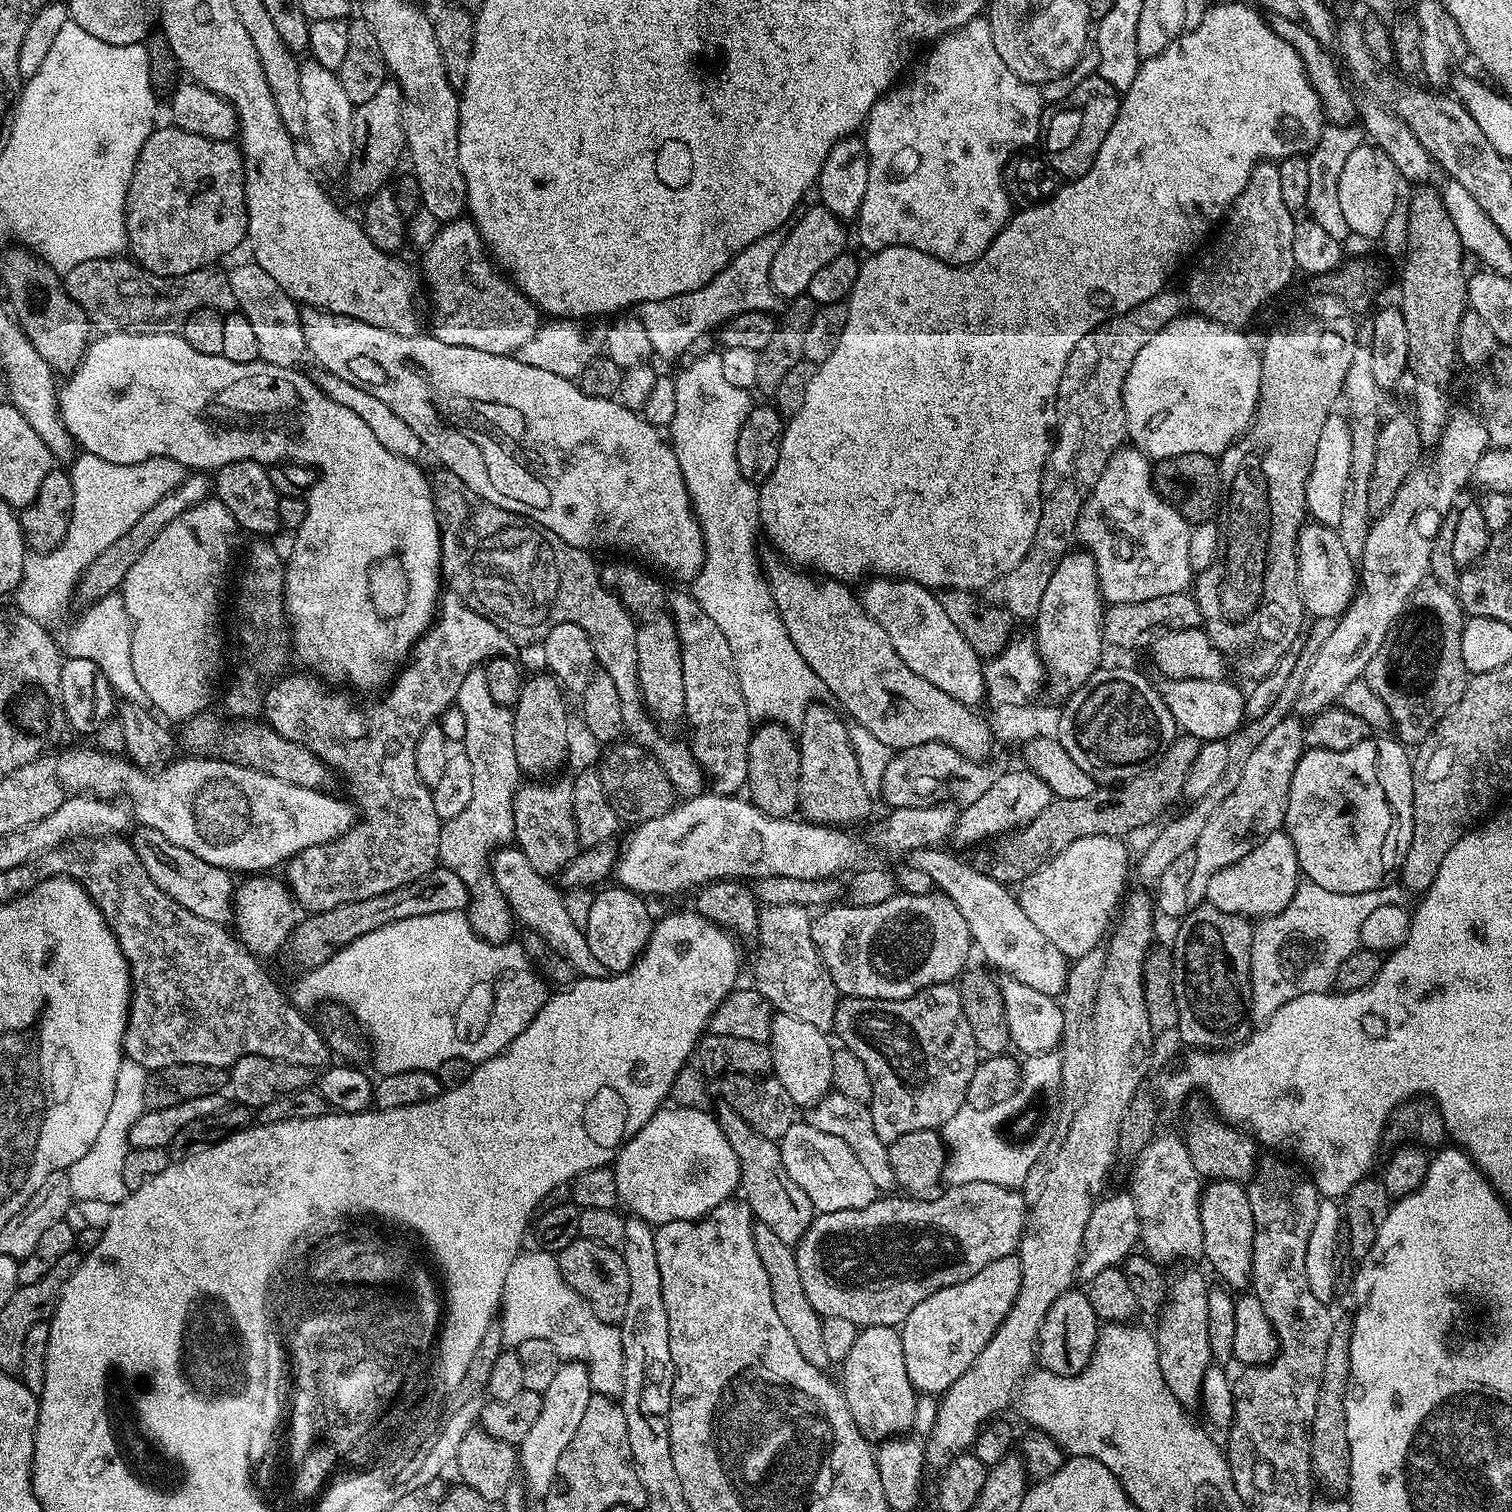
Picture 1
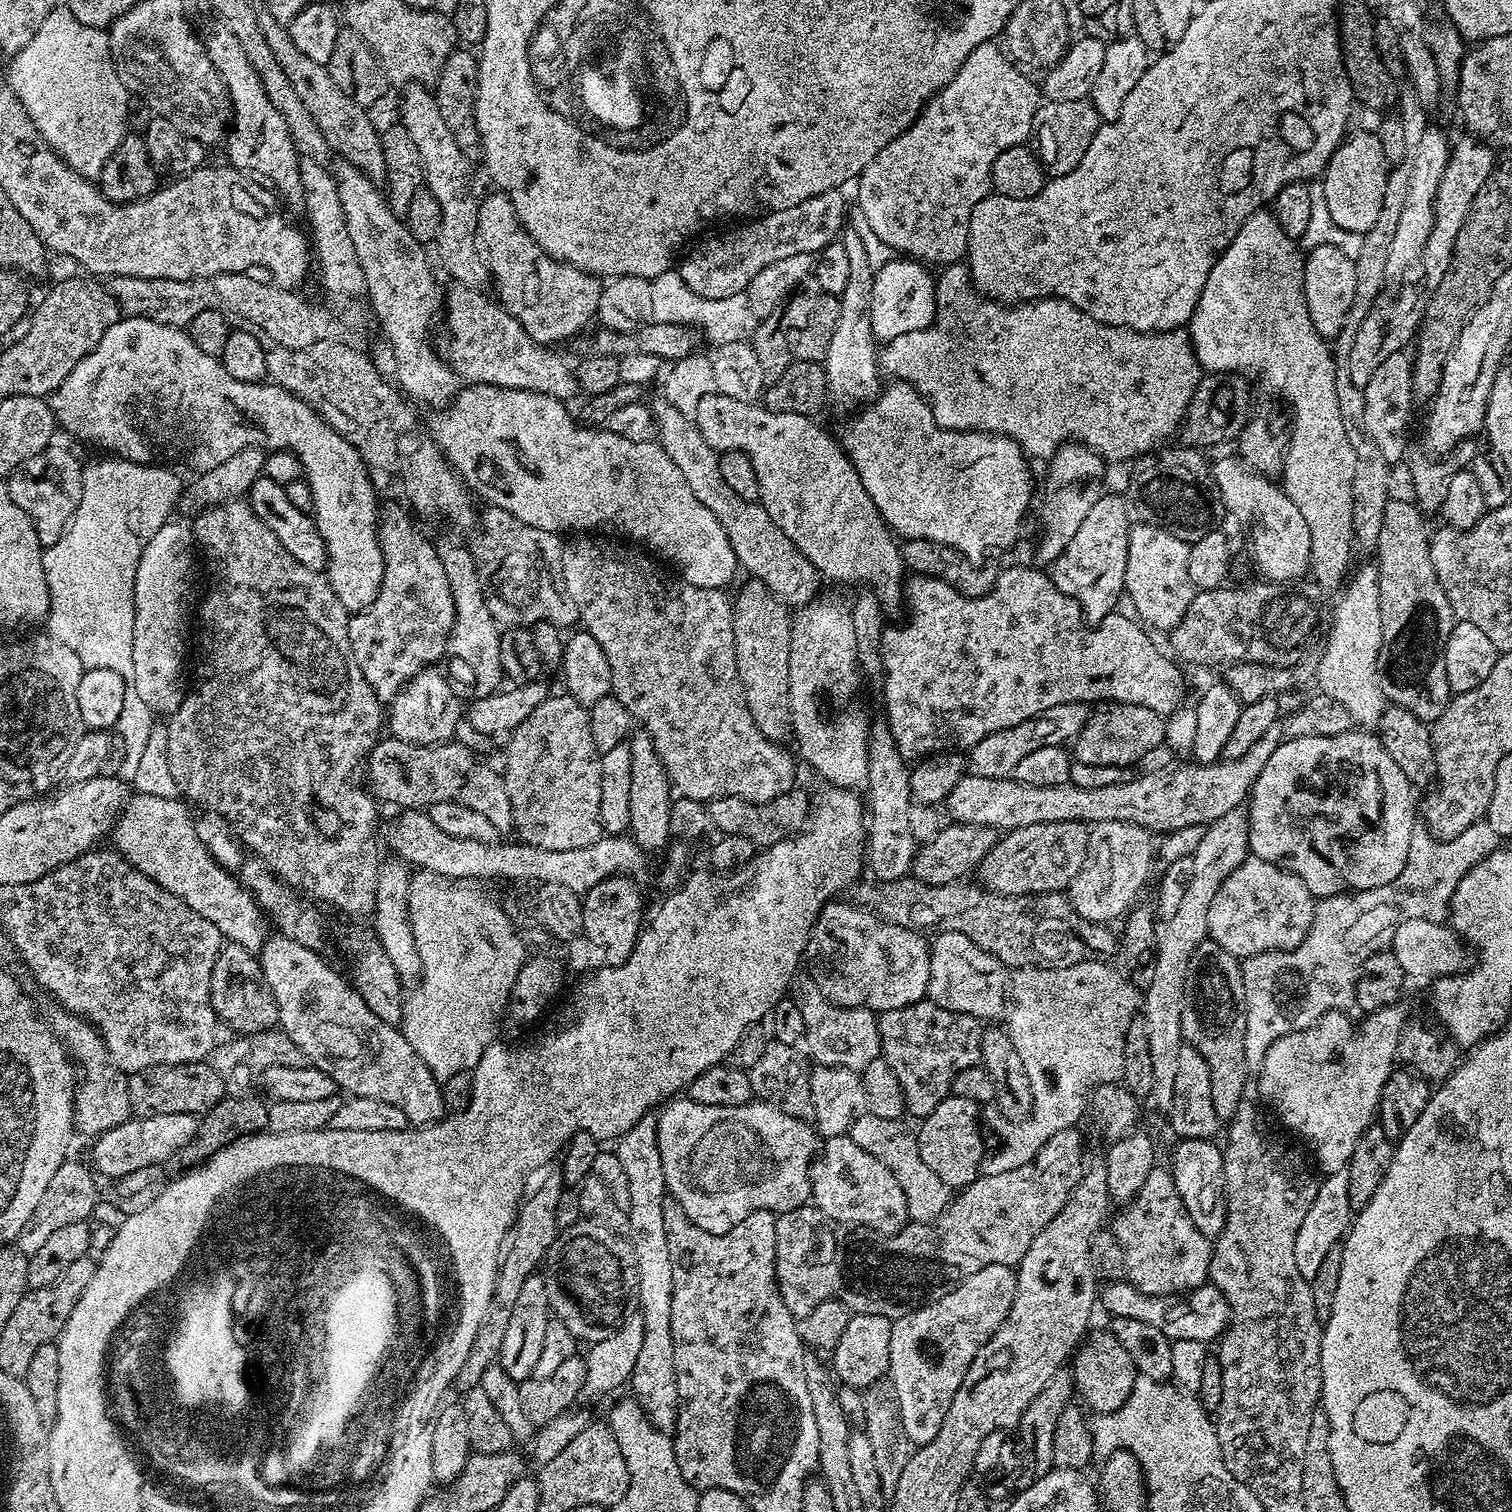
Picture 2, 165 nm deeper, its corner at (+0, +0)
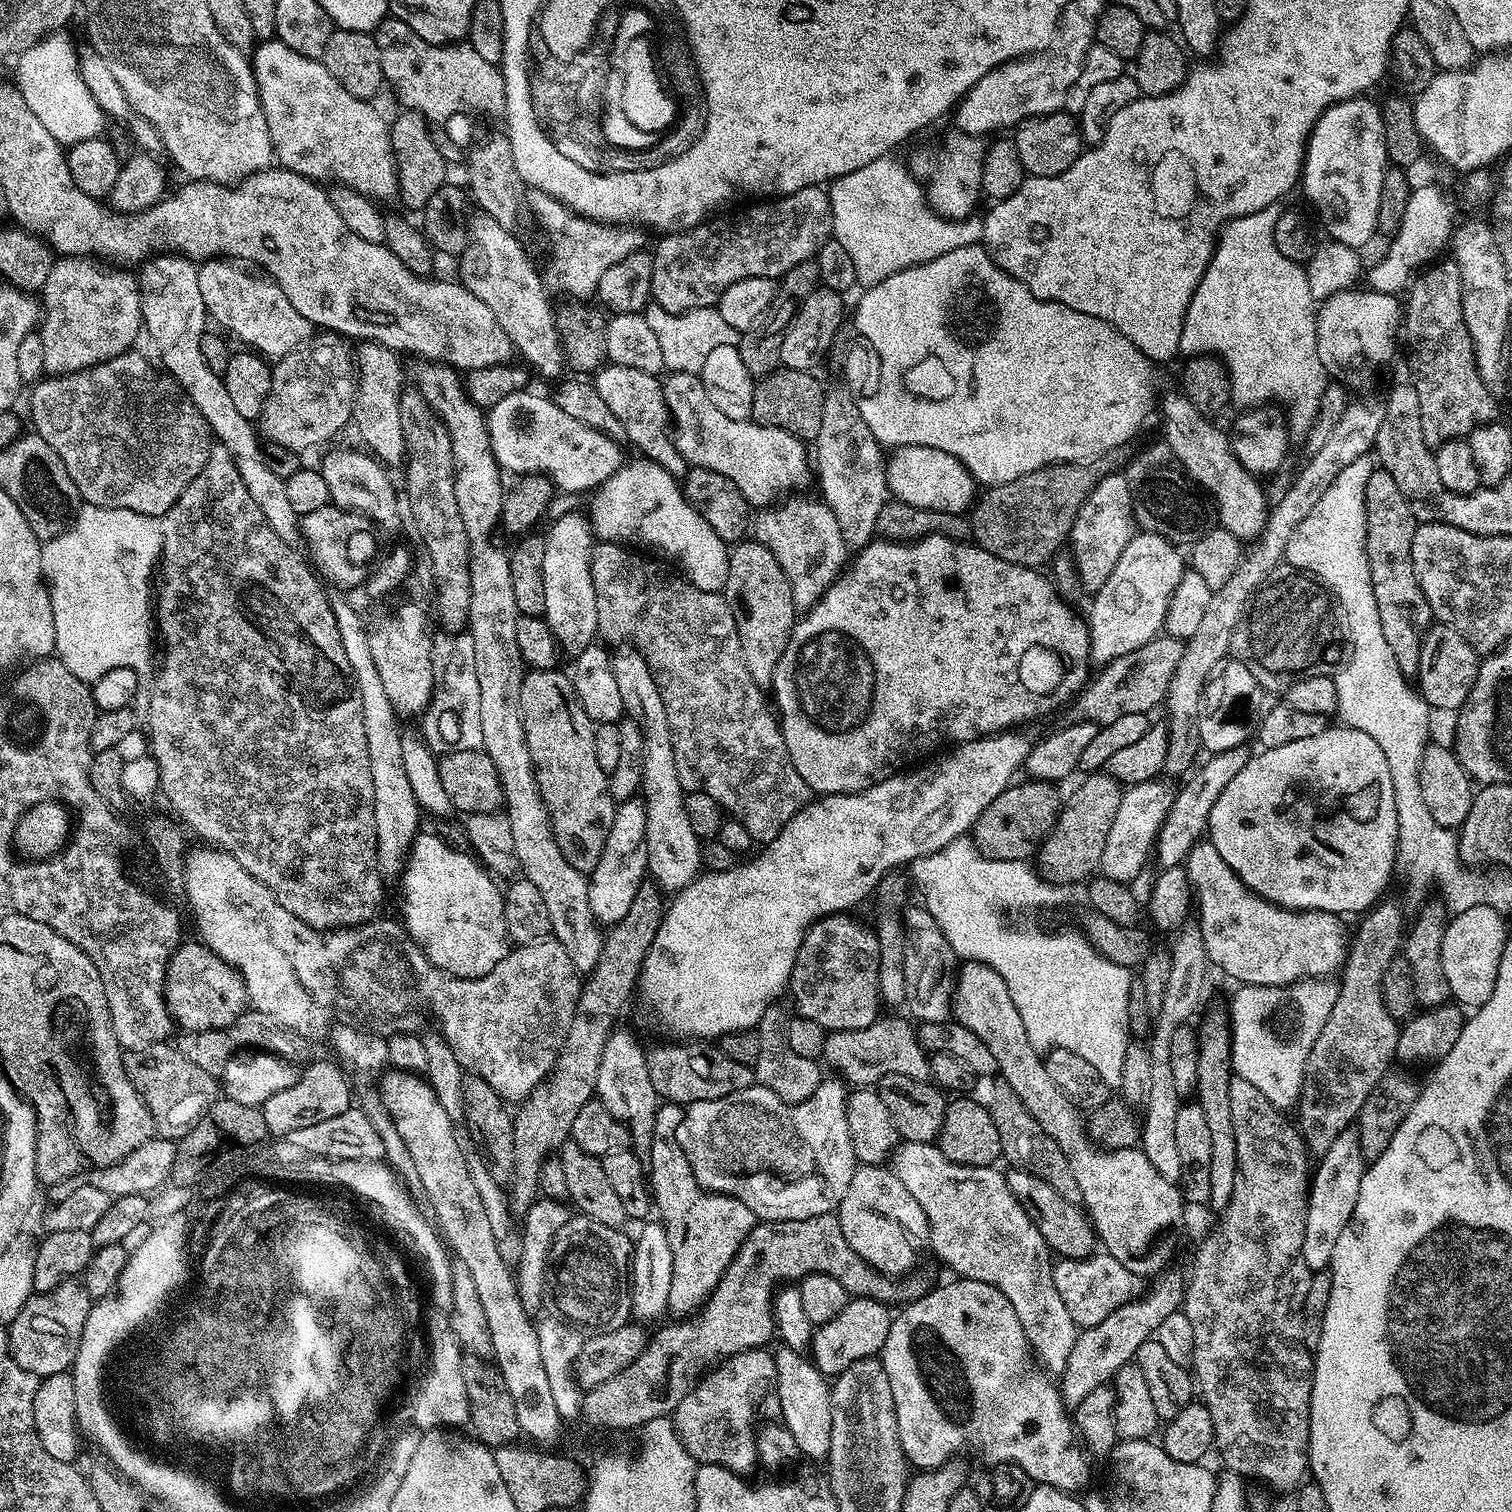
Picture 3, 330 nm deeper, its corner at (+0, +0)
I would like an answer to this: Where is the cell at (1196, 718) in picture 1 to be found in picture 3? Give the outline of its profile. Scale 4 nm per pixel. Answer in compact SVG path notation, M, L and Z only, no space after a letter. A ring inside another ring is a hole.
M939 534L911 542L876 538L857 551L840 577L825 590L824 597L797 619L774 670L770 692L776 695L774 708L778 713L780 732L794 762L794 770L802 774L802 782L820 796L861 792L915 765L919 756L935 753L938 742L952 746L952 738L958 738L958 744L964 744L980 736L1012 730L1023 725L1020 724L1023 720L1044 716L1051 708L1071 701L1090 680L1088 625L1060 601L1061 593L1050 582L1048 585L1040 573L1035 568L1023 568L1022 565L1003 561L975 542L952 540Z

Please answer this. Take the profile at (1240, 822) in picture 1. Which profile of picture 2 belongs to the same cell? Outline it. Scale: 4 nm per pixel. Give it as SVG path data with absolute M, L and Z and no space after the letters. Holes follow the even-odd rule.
M1243 807L1230 810L1222 818L1213 820L1204 828L1202 842L1198 842L1192 852L1194 878L1190 878L1190 886L1186 886L1182 903L1178 905L1174 918L1159 925L1152 977L1142 996L1142 1015L1146 1026L1150 1026L1150 1062L1154 1065L1154 1090L1150 1100L1160 1110L1166 1110L1172 1105L1178 1050L1185 1044L1182 1034L1182 1002L1190 958L1199 944L1209 939L1210 902L1214 902L1222 882L1230 878L1230 874L1234 874L1234 870L1238 870L1238 866L1242 866L1249 855L1248 814Z

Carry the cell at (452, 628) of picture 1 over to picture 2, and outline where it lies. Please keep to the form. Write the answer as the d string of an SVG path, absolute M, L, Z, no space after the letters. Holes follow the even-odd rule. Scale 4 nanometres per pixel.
M392 504L385 512L383 509L378 520L380 549L384 555L384 573L380 589L369 608L348 617L348 637L352 643L352 653L366 682L376 692L376 699L380 702L395 701L405 685L415 680L421 672L431 669L435 665L432 663L440 655L445 655L448 636L452 633L456 617L454 594L450 594L450 582L446 578L446 570L442 570L442 558L438 554L436 544L428 541L416 529L417 521L410 515L409 509L404 508Z

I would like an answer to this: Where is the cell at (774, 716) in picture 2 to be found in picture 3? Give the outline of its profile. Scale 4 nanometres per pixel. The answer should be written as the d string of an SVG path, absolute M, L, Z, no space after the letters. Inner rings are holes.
M745 538L729 551L730 574L726 574L723 598L734 614L738 642L742 642L742 662L750 670L750 678L761 690L771 689L774 670L792 628L798 619L798 609L790 594L790 582L778 566L778 558L770 554L755 538Z

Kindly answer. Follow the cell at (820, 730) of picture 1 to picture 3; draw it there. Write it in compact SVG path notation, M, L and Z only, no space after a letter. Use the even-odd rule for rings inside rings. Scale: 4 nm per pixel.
M792 494L759 509L751 517L750 532L778 558L778 566L782 566L782 574L786 574L790 582L790 594L797 609L807 610L813 608L824 597L825 590L840 577L849 563L850 549L843 540L838 520L824 501L800 495L804 494Z

